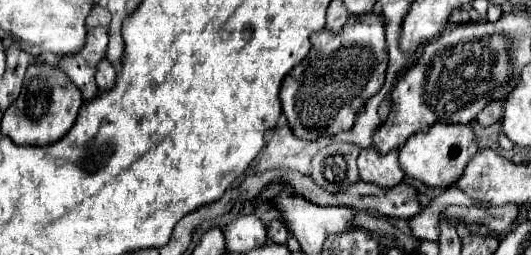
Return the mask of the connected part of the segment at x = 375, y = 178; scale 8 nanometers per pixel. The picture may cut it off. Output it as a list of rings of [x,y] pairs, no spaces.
[[[375,146],[363,148],[357,164],[359,164],[359,176],[363,182],[373,182],[377,186],[397,186],[403,180],[403,168],[399,166],[399,158],[397,158],[399,150],[391,150],[389,154],[381,156],[379,150],[375,150]]]

